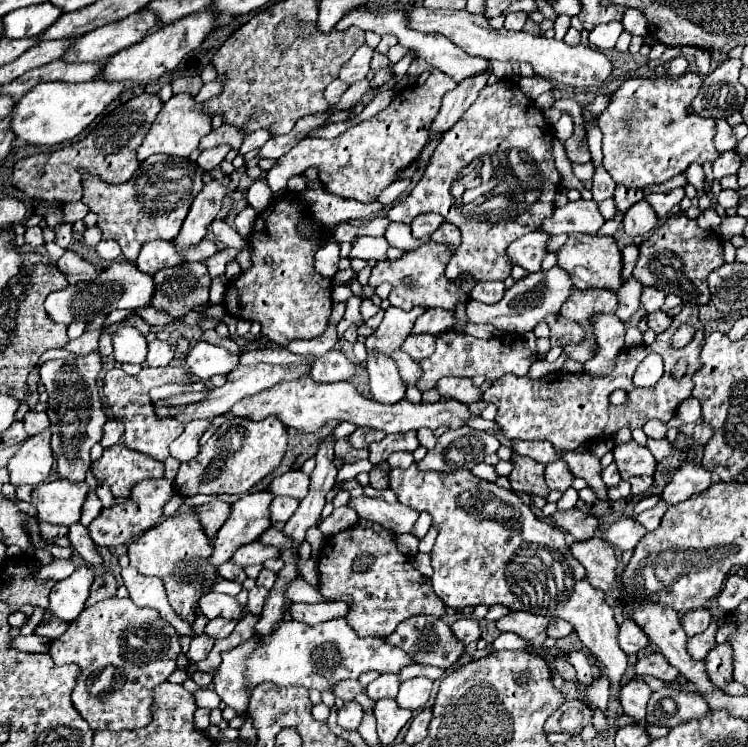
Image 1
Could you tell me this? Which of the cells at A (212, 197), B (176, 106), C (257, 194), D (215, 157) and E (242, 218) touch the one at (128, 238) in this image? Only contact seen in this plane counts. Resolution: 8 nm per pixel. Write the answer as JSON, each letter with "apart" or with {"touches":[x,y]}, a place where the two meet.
{"A":{"touches":[189,207]},"B":{"touches":[167,156]},"C":"apart","D":{"touches":[200,167]},"E":"apart"}

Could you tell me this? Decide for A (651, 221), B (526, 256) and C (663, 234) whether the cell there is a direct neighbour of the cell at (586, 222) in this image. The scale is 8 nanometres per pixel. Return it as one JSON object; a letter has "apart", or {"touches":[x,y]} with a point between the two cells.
{"A":"apart","B":{"touches":[546,231]},"C":"apart"}

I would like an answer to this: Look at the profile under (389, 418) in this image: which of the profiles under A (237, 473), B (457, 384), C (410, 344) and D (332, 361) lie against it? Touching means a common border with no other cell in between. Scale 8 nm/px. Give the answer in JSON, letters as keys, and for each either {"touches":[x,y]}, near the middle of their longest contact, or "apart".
{"A":{"touches":[245,417]},"B":{"touches":[458,400]},"C":"apart","D":{"touches":[327,382]}}

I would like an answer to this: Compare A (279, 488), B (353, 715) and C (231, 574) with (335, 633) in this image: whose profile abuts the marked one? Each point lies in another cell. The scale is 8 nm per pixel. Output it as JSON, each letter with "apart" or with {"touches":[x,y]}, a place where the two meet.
{"A":"apart","B":"apart","C":"apart"}

